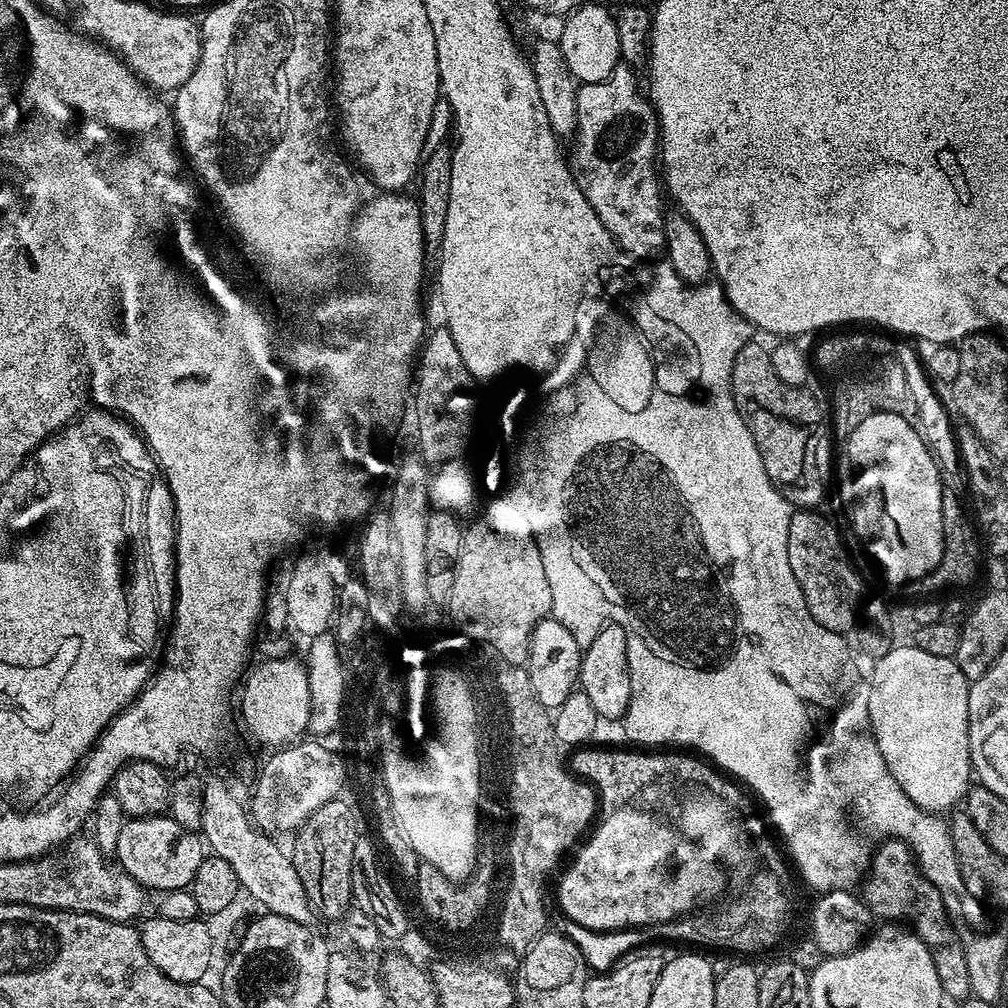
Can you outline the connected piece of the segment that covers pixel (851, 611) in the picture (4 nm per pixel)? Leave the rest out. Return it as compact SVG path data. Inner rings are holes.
M816 510L793 511L788 527L790 570L794 570L798 586L802 586L802 594L814 622L831 632L848 634L851 628L853 631L857 627L858 613L862 608L860 576L844 549L839 530L820 514Z

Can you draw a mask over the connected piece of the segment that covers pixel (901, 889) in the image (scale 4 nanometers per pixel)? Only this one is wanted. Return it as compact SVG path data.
M888 838L879 847L873 851L866 873L867 880L862 891L864 904L880 922L908 922L904 920L912 916L911 931L926 942L926 950L930 950L930 958L934 958L934 970L938 970L938 982L942 982L945 997L953 1002L969 999L972 996L972 983L970 968L966 966L966 950L938 886L921 874L910 844Z

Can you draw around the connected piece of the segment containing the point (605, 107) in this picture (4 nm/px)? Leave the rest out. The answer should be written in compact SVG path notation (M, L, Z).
M619 66L604 81L594 82L593 84L581 83L576 89L576 101L578 102L578 122L572 144L572 156L570 152L570 167L572 169L572 177L576 179L576 185L582 190L582 194L586 198L586 202L590 202L590 206L594 206L594 214L598 214L598 218L602 218L602 226L609 232L620 246L621 252L626 252L630 256L645 262L651 261L653 258L659 257L665 251L664 245L664 215L665 209L660 209L660 192L662 196L662 184L658 179L658 141L660 138L660 126L658 123L658 113L652 107L647 95L642 91L642 84L636 81L636 76L631 67Z

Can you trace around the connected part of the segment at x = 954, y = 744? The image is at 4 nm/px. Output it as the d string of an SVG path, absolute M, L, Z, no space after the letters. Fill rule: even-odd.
M904 644L901 648L900 645L894 646L888 653L879 657L873 663L876 665L872 668L872 676L870 672L870 683L868 686L868 701L870 702L868 713L872 723L872 737L878 742L878 750L882 750L882 758L886 758L886 766L890 766L890 774L894 774L898 786L902 786L902 790L906 790L906 798L910 798L910 802L917 804L924 812L933 814L945 812L945 814L948 814L959 805L956 804L959 800L961 803L967 797L969 787L974 780L972 759L970 758L970 738L968 737L968 685L970 681L962 674L962 670L957 666L952 656L930 654L918 646L909 644Z

